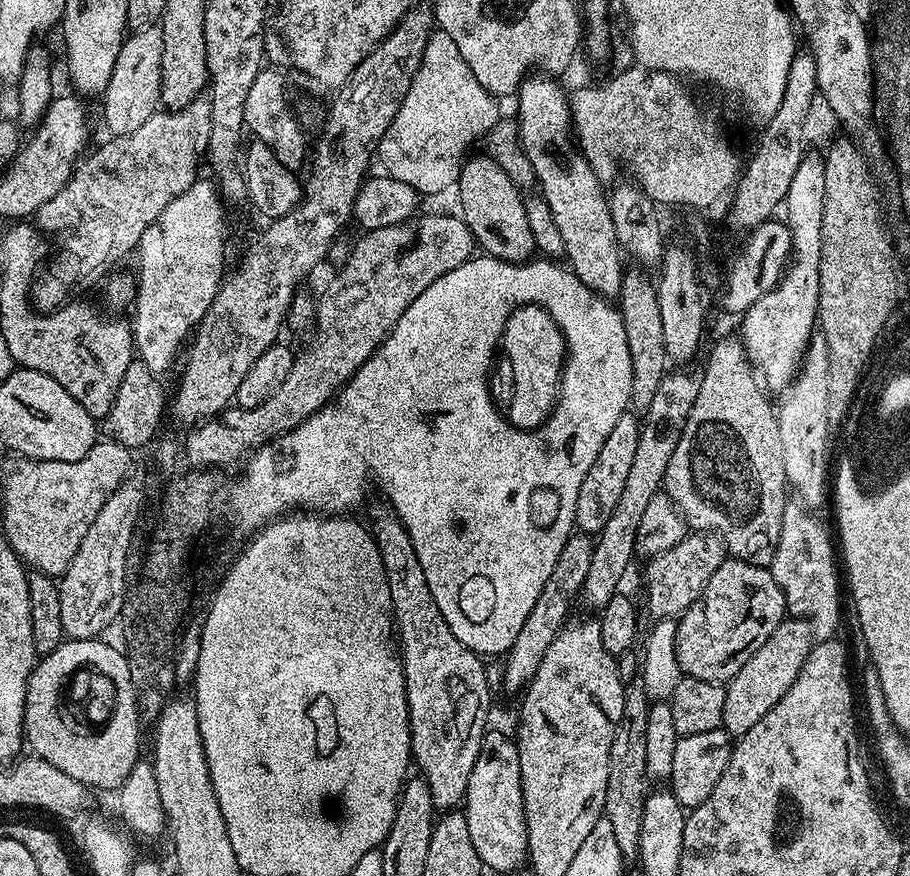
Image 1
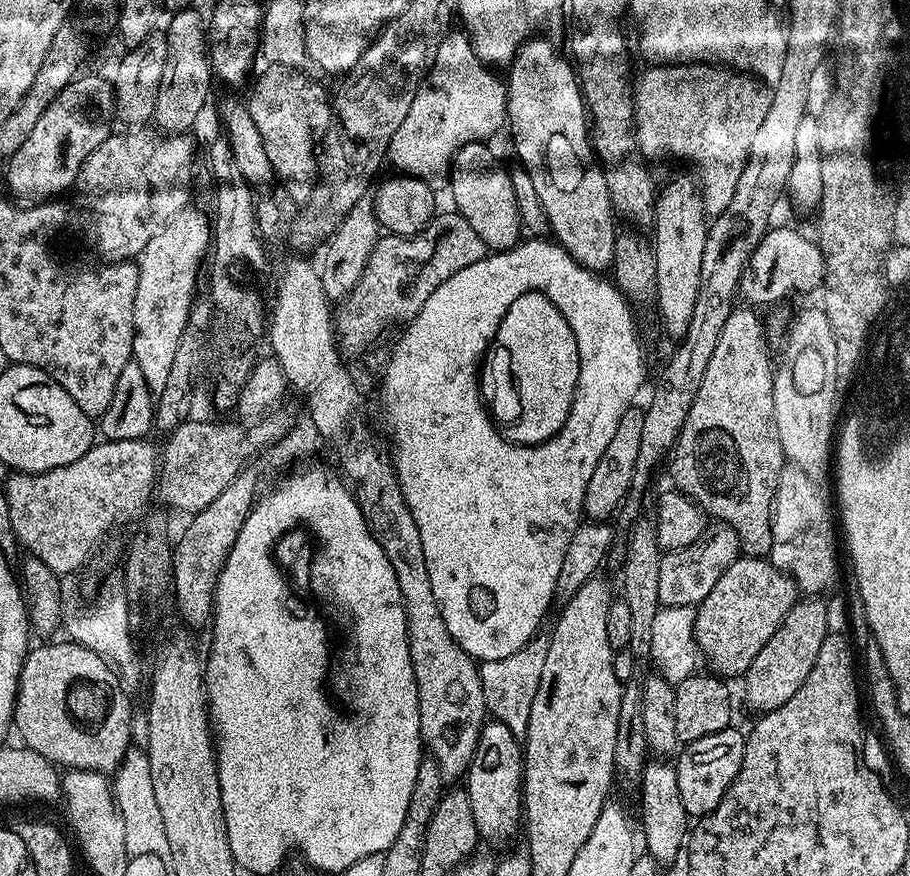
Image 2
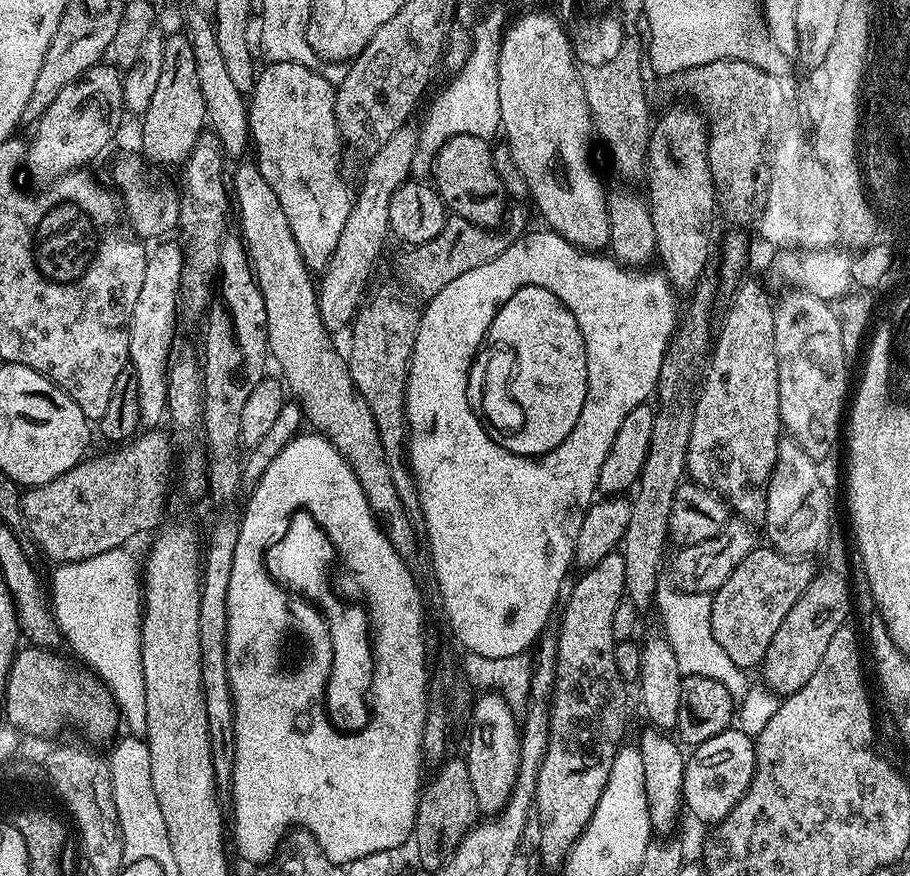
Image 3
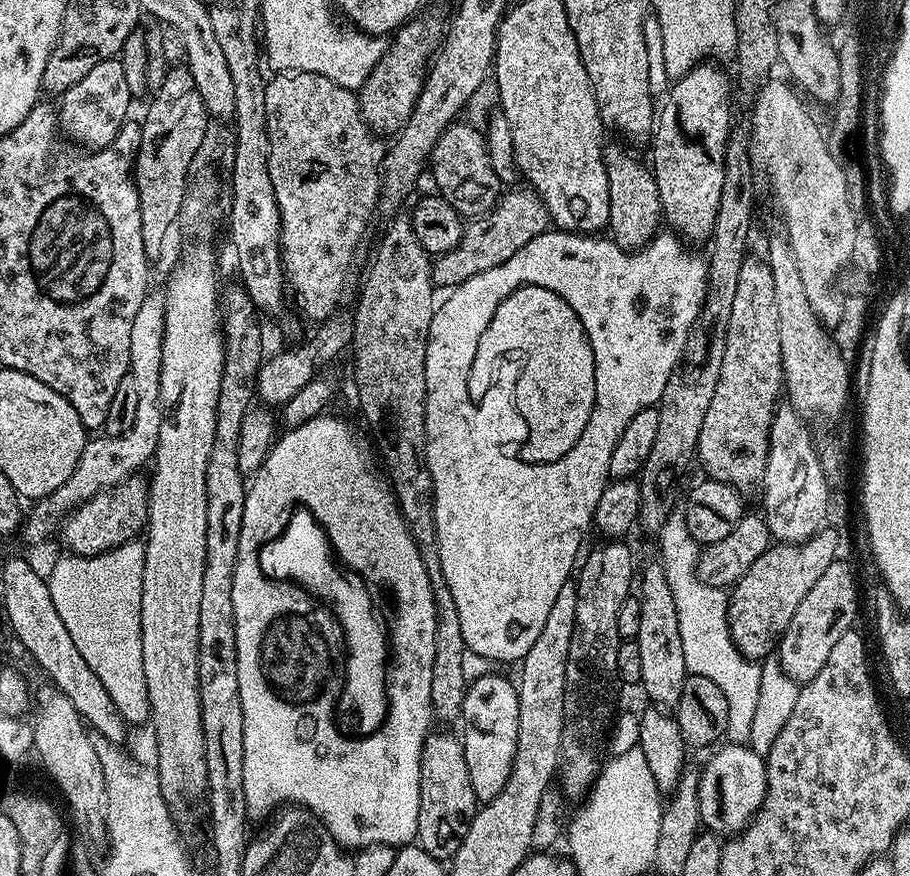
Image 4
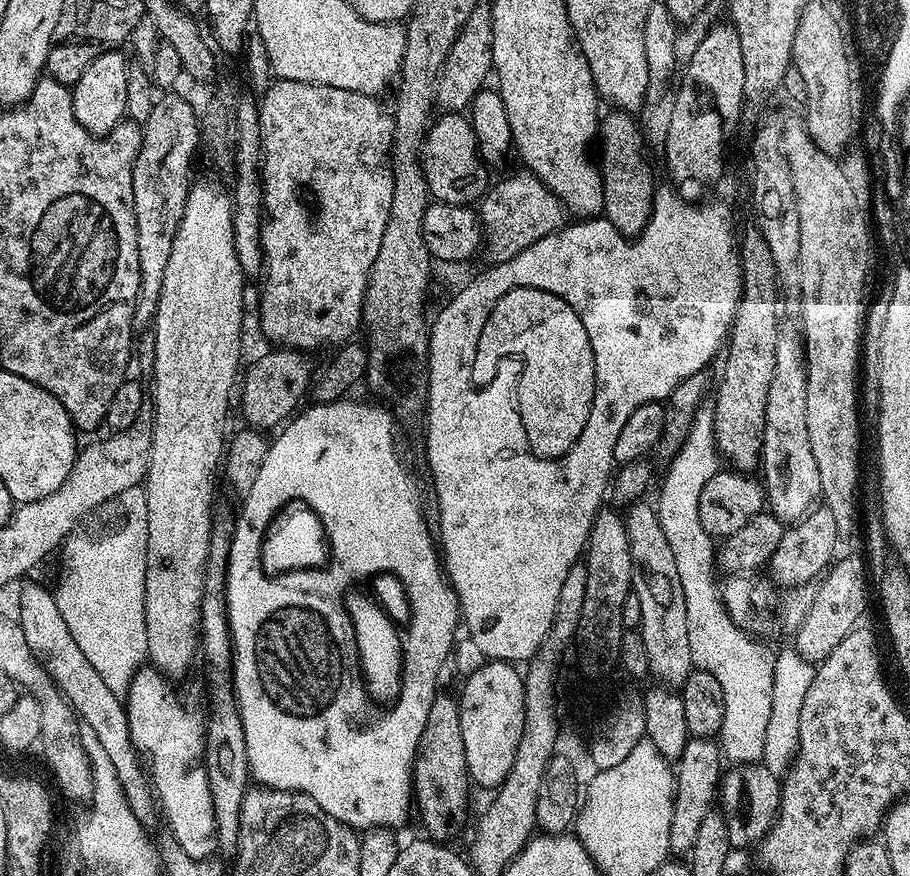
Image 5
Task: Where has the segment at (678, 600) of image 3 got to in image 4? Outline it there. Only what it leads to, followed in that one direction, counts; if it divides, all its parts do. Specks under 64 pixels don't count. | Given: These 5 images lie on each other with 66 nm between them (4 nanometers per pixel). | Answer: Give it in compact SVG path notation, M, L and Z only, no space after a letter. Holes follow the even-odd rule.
M673 514L660 528L660 556L658 563L664 567L670 590L674 594L674 610L678 610L678 634L682 634L682 654L686 657L689 673L710 678L726 694L726 706L730 706L727 739L732 742L748 742L754 710L757 709L759 683L762 682L761 665L744 656L732 639L728 628L729 593L722 588L712 588L696 575L702 546L690 534L683 515Z

